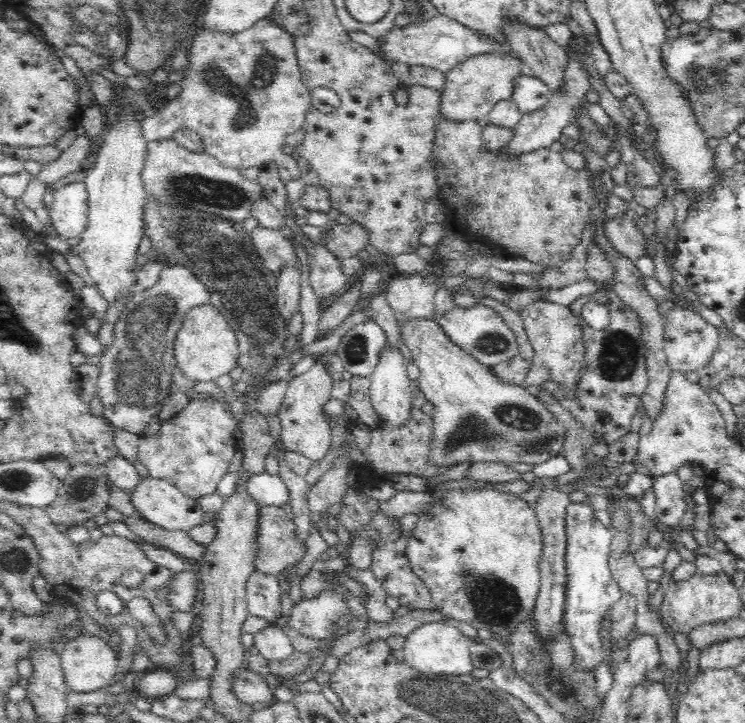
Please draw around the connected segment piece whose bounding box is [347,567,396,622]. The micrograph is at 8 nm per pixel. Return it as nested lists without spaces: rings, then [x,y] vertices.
[[[351,568],[348,576],[357,577],[364,582],[369,591],[369,598],[365,607],[367,608],[366,617],[374,622],[392,622],[395,620],[395,610],[386,605],[386,598],[389,594],[385,588],[376,580],[374,573],[368,568],[366,570],[358,570]]]

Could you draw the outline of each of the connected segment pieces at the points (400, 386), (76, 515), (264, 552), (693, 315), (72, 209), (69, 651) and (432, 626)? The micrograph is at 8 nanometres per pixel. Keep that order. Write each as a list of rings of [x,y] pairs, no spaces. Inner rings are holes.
[[[384,341],[382,352],[380,352],[379,363],[375,371],[369,377],[371,381],[370,395],[373,408],[378,415],[378,421],[388,422],[392,427],[400,428],[411,419],[411,381],[408,378],[408,368],[404,356],[400,353],[398,344]]]
[[[102,463],[95,464],[94,467],[89,464],[72,467],[63,479],[56,501],[46,508],[50,519],[56,525],[70,527],[82,525],[85,521],[106,513],[112,497],[111,483],[106,473],[106,465]]]
[[[290,501],[284,506],[260,507],[255,572],[277,575],[289,564],[296,565],[301,560],[306,552],[295,537],[293,520]]]
[[[675,306],[668,314],[668,324],[664,330],[664,351],[666,352],[668,366],[673,371],[682,373],[697,372],[710,362],[713,352],[720,344],[719,338],[719,329],[710,324],[695,308],[681,309]]]
[[[84,182],[69,183],[53,192],[50,226],[62,240],[80,237],[88,224],[89,206]]]
[[[84,630],[75,633],[71,639],[61,646],[61,667],[64,671],[65,686],[68,690],[77,693],[87,693],[98,689],[104,689],[110,685],[117,676],[118,654],[110,646],[108,639],[102,636],[92,635]]]
[[[430,622],[416,628],[412,634],[405,637],[402,650],[402,660],[422,674],[468,676],[475,666],[471,655],[469,636],[462,630],[446,625],[444,622]]]

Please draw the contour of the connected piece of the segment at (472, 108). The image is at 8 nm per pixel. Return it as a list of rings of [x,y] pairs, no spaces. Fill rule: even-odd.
[[[482,54],[472,56],[448,70],[445,85],[440,91],[439,116],[448,121],[484,121],[497,102],[510,99],[513,78],[522,74],[522,62],[517,56],[507,54]]]

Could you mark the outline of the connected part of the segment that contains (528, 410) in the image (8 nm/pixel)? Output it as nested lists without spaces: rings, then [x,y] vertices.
[[[416,317],[400,321],[397,325],[401,341],[413,354],[414,365],[420,369],[417,383],[426,395],[428,404],[435,409],[433,453],[429,458],[432,459],[432,463],[436,463],[436,466],[453,466],[454,462],[466,462],[466,460],[507,465],[512,462],[540,464],[556,456],[558,450],[565,446],[564,427],[542,407],[536,396],[530,396],[526,390],[522,390],[516,384],[503,382],[490,365],[480,364],[474,356],[456,345],[440,324],[424,317]]]

